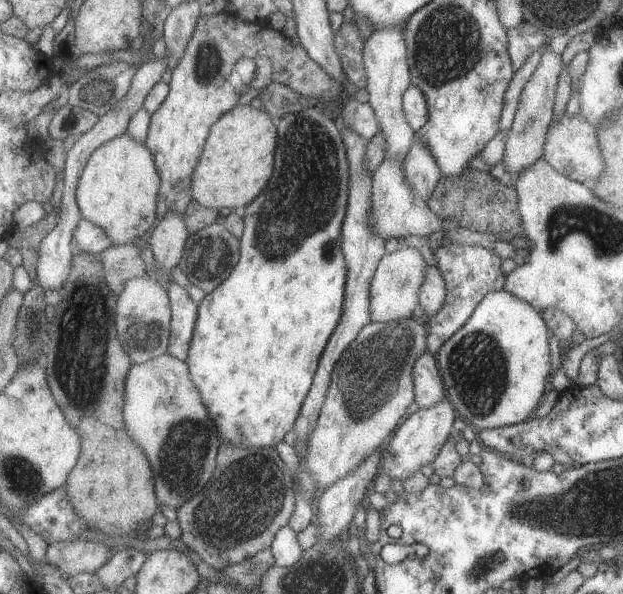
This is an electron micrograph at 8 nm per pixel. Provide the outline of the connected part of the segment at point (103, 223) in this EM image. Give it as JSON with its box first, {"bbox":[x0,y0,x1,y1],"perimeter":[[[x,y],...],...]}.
{"bbox":[78,132,162,246],"perimeter":[[[128,132],[93,154],[82,177],[78,201],[84,217],[100,225],[114,240],[114,246],[125,245],[146,239],[161,222],[158,205],[162,183],[154,152]]]}

